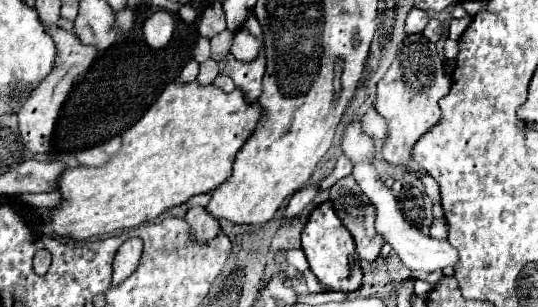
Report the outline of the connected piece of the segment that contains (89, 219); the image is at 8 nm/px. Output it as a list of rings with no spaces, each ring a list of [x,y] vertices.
[[[172,81],[164,87],[148,113],[122,135],[122,149],[104,167],[74,167],[64,171],[58,183],[58,191],[62,193],[64,201],[52,211],[56,235],[74,239],[110,235],[120,229],[148,223],[170,207],[182,205],[192,195],[214,191],[232,177],[236,153],[262,121],[262,113],[260,103],[246,101],[246,95],[240,87],[232,93],[226,93],[214,85],[200,85],[198,81]]]

